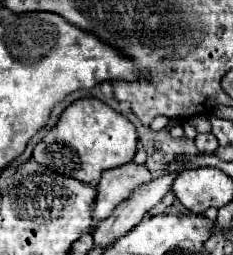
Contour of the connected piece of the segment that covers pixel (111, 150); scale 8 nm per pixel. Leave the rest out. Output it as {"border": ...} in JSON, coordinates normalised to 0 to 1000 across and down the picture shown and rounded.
{"border":[[[399,380],[313,396],[253,451],[245,490],[219,506],[227,514],[150,569],[142,624],[176,647],[227,655],[253,678],[279,678],[391,725],[416,725],[442,671],[571,631],[571,608],[588,592],[579,490],[545,459]]]}

